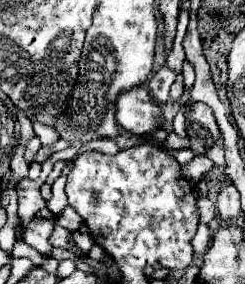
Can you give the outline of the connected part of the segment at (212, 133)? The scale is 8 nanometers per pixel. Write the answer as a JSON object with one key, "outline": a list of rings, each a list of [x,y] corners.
{"outline":[[[200,102],[190,106],[190,112],[186,116],[186,134],[196,156],[204,156],[220,140],[220,130],[210,106]]]}

